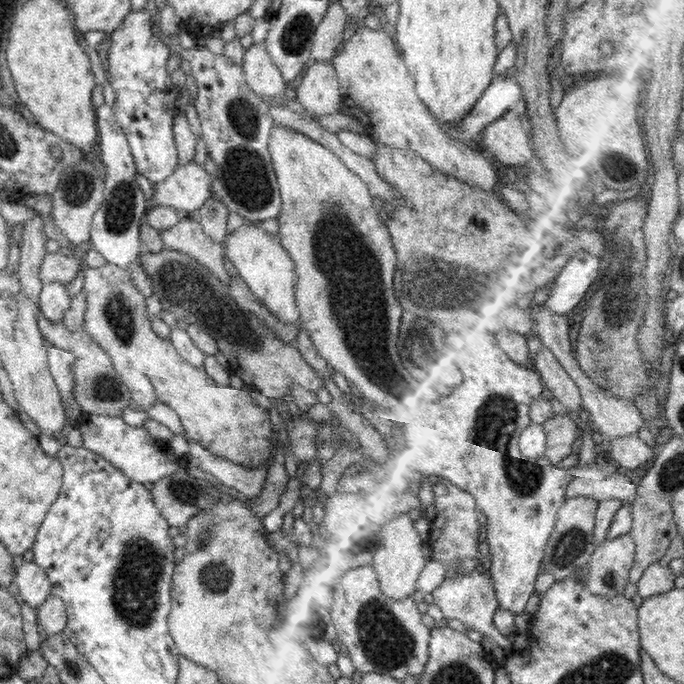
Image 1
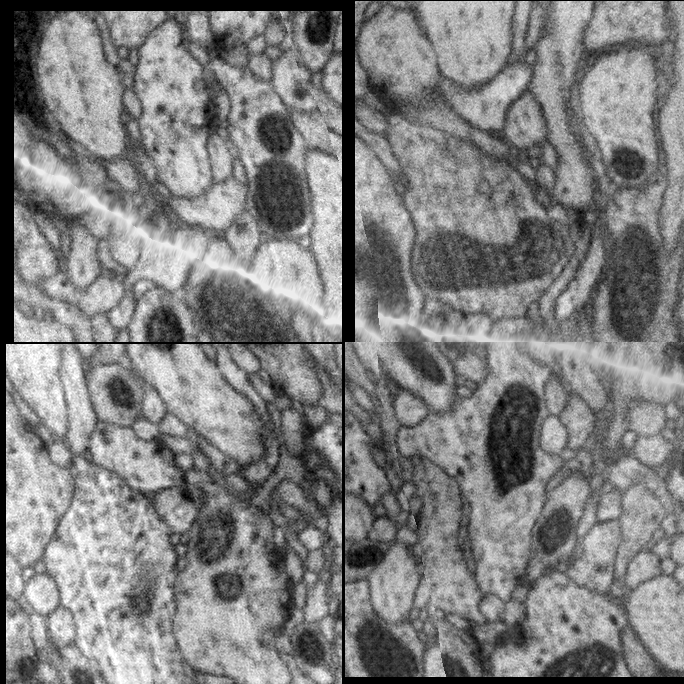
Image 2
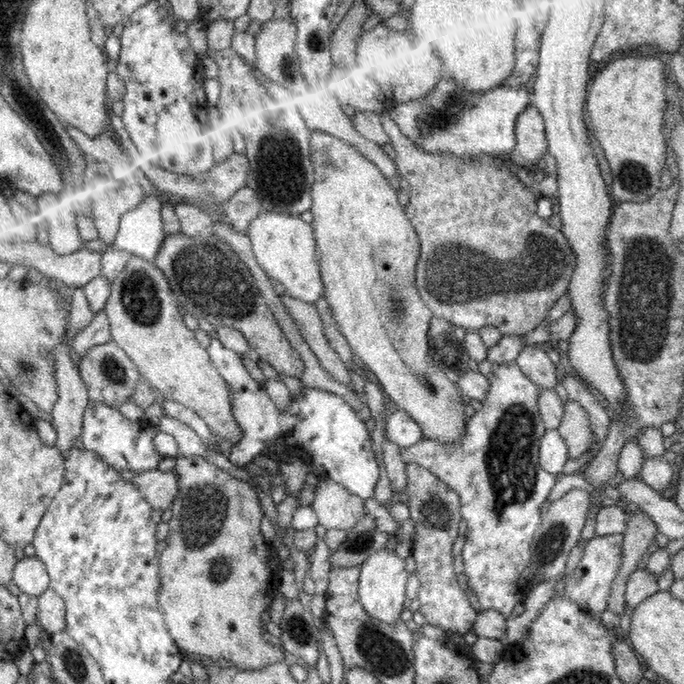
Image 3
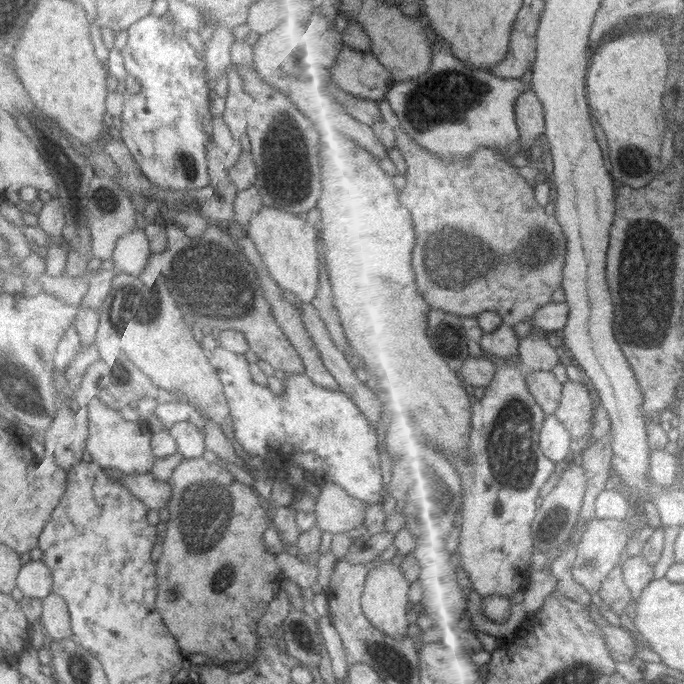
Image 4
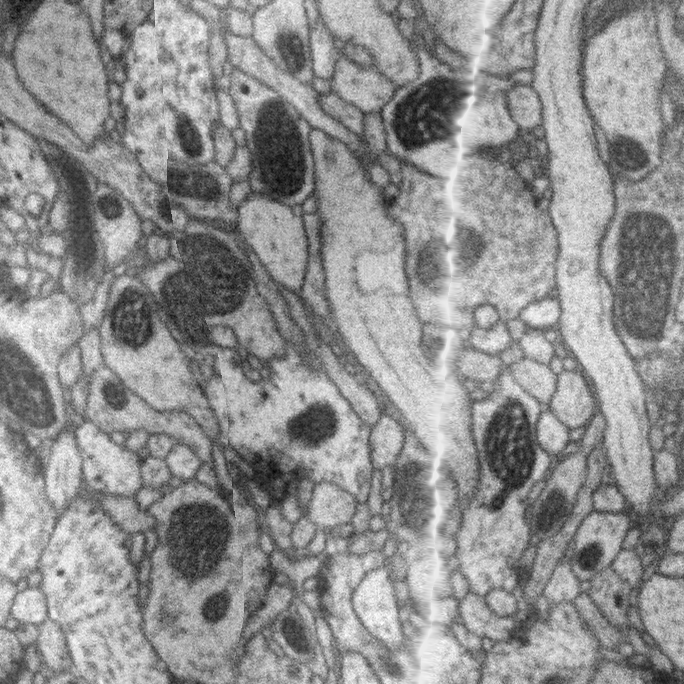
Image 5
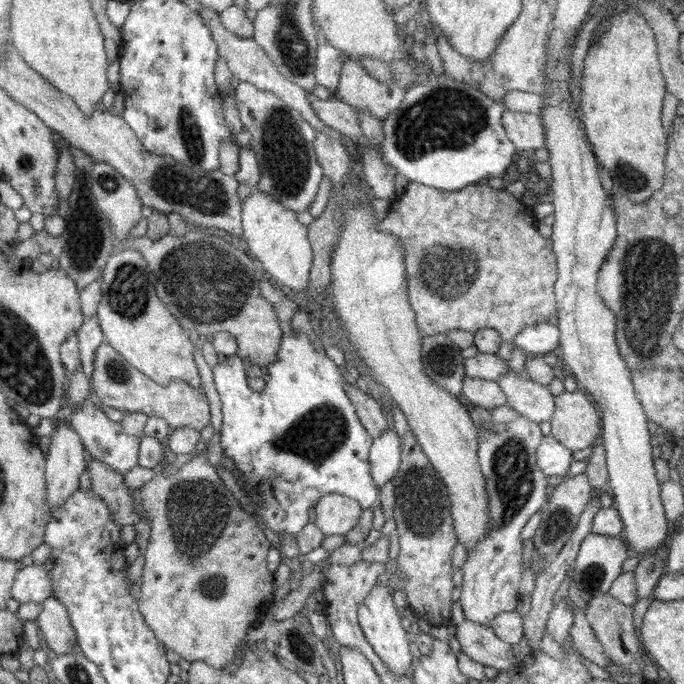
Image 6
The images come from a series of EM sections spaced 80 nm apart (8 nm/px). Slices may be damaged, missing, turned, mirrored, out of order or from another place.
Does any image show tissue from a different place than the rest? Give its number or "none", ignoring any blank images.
none

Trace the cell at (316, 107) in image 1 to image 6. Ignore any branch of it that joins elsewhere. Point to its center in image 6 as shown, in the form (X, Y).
(356, 88)

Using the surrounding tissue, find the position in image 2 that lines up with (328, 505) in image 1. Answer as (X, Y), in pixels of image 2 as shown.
(334, 512)

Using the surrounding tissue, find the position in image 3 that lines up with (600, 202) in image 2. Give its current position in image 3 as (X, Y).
(607, 216)

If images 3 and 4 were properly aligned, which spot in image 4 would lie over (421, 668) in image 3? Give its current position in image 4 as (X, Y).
(423, 669)

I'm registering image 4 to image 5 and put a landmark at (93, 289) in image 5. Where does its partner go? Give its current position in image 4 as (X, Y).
(89, 283)

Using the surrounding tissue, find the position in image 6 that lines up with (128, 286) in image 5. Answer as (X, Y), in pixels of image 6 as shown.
(128, 263)

